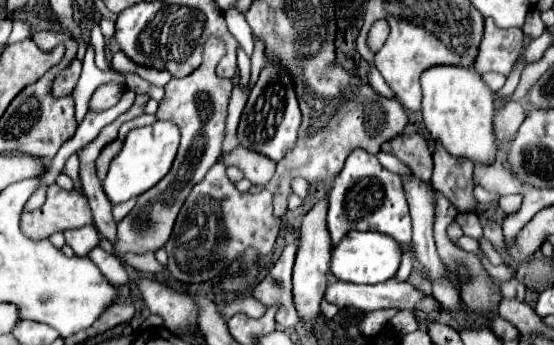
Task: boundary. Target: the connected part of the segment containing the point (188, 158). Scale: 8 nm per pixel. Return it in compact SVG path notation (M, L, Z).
M211 37L205 45L205 59L203 65L193 71L187 77L181 79L171 79L165 85L165 97L159 103L159 111L155 117L159 121L171 121L179 127L181 131L181 145L177 151L177 157L165 175L161 183L145 191L141 199L137 199L135 207L131 213L119 223L117 231L117 243L115 249L125 253L147 253L147 251L157 251L163 247L171 235L175 217L187 199L189 191L193 189L195 183L199 183L205 177L205 171L217 163L221 157L221 145L225 139L225 117L227 117L227 101L229 93L233 89L231 79L221 79L215 75L215 65L217 61L225 55L225 45L217 37Z

